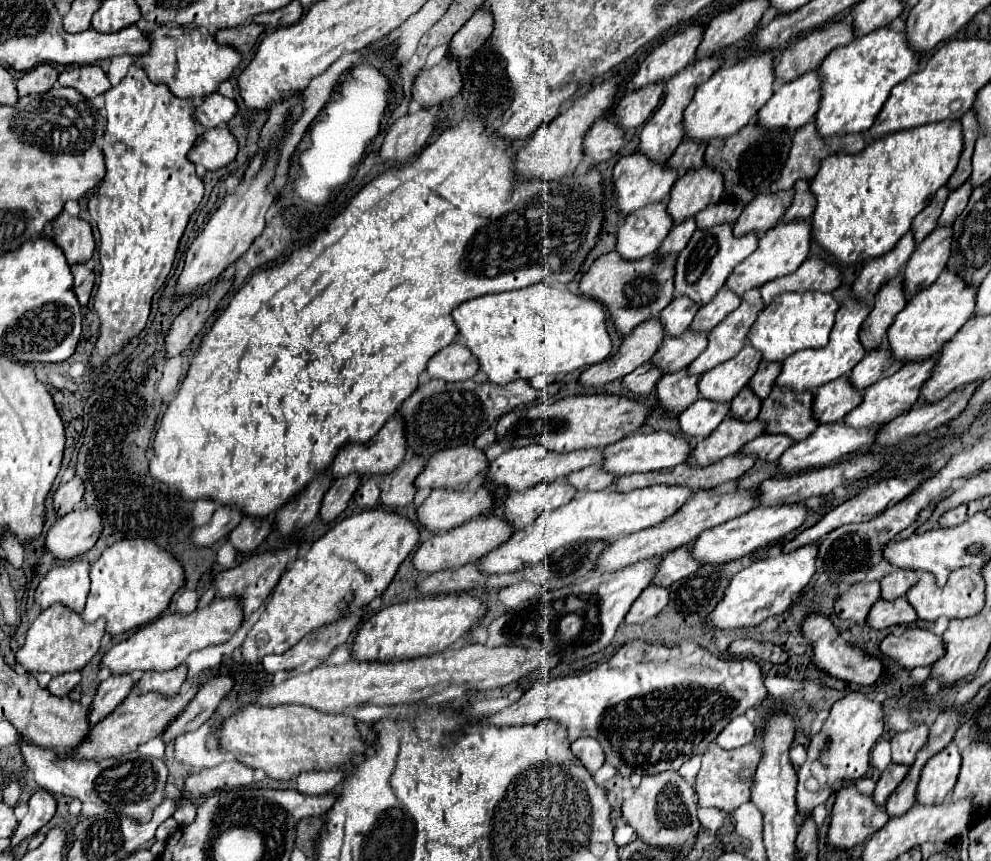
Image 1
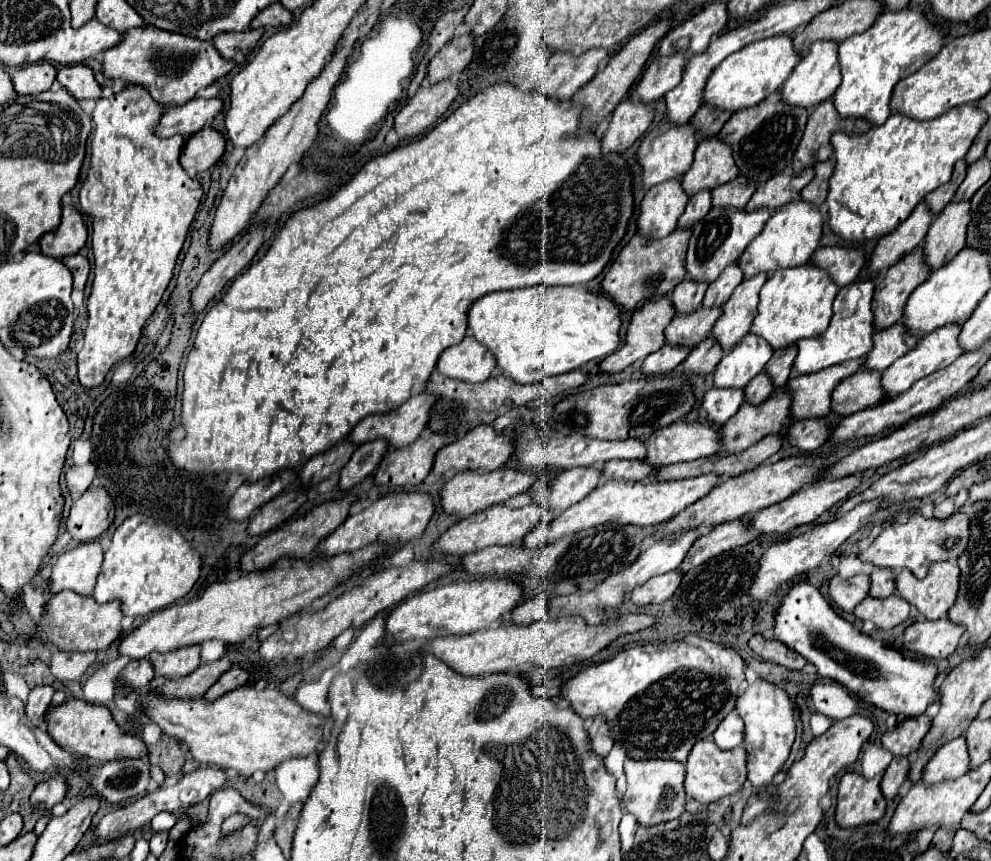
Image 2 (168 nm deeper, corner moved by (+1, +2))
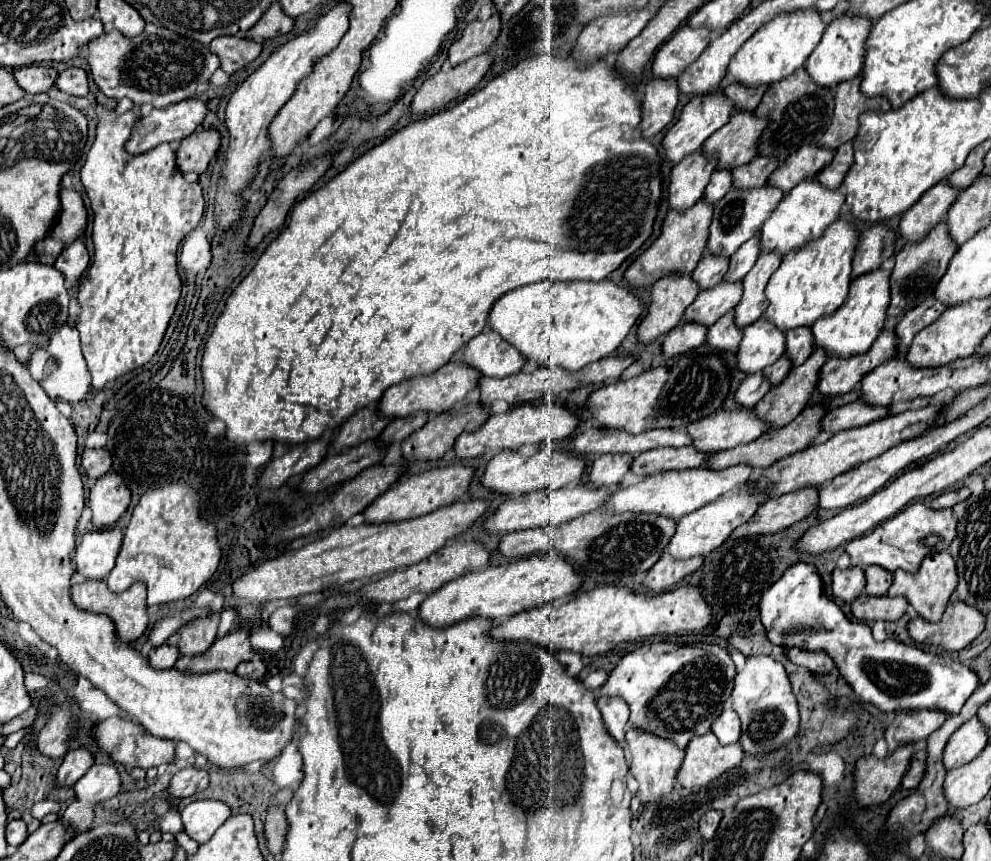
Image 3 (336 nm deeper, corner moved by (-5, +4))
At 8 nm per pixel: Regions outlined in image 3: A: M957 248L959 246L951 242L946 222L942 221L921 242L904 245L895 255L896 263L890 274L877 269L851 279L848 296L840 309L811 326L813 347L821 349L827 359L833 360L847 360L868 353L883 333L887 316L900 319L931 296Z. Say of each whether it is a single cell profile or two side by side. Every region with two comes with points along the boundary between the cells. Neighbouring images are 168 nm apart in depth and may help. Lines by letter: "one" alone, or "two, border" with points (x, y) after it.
A: two, border (890, 274), (888, 276), (889, 301), (885, 310), (887, 315)

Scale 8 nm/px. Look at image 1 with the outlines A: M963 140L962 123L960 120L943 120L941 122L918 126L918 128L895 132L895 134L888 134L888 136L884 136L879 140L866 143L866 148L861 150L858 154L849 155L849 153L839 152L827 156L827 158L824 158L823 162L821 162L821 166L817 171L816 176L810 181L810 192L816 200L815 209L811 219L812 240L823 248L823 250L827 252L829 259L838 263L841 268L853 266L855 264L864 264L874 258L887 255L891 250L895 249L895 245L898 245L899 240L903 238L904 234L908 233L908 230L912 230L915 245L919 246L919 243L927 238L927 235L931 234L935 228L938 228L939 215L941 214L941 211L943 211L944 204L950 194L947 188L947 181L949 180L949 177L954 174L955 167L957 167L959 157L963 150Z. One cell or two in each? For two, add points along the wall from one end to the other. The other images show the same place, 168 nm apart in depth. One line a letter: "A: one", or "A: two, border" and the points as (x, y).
A: two, border (946, 185), (913, 218), (910, 229)

